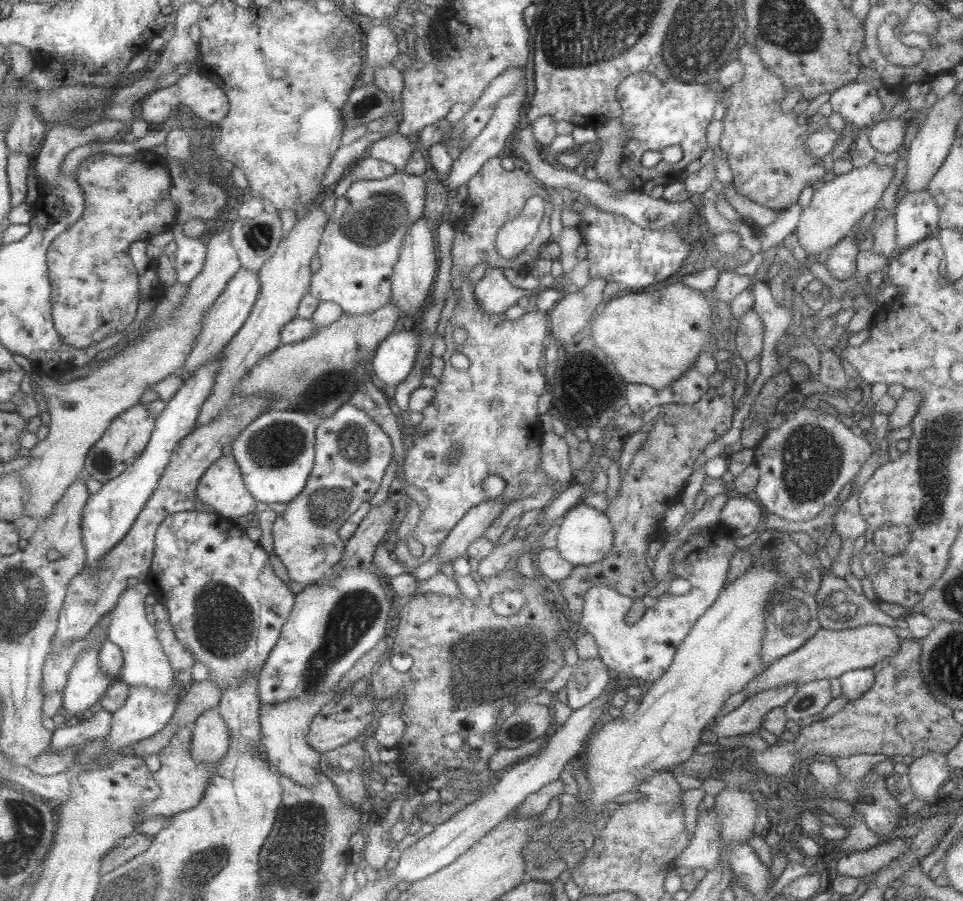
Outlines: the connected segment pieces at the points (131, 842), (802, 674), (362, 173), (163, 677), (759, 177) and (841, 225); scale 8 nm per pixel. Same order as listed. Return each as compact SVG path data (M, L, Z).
M136 833L132 836L128 836L122 840L112 852L108 852L108 854L104 856L104 862L102 862L102 876L125 866L131 860L134 860L136 856L148 852L148 850L153 847L154 842L156 842L156 836L146 833Z
M868 624L842 630L821 627L798 650L780 657L750 681L744 687L744 692L750 697L784 684L796 683L801 686L812 681L838 678L849 670L873 667L878 661L894 655L900 648L900 643L902 638L897 636L894 628L886 625Z
M366 156L361 159L347 175L334 188L338 198L346 196L354 183L361 180L382 180L394 176L398 172L398 167L385 160Z
M143 584L126 589L121 602L114 610L110 640L119 644L125 652L126 662L122 671L122 680L130 686L150 687L154 691L172 691L178 683L176 670L171 662L169 653L165 650L157 625L148 620L148 596L150 588Z
M744 44L738 59L746 69L742 80L732 84L725 96L728 109L724 115L724 130L720 147L728 154L733 172L732 184L737 194L766 207L781 210L796 204L807 186L812 186L826 174L822 157L808 155L806 140L810 136L808 117L794 110L782 111L781 104L788 95L782 79L770 71L756 52L756 47Z
M881 158L867 166L854 167L846 174L837 175L816 189L808 207L804 208L795 229L805 256L820 254L836 247L840 240L863 220L864 215L880 205L880 198L894 178L892 158Z

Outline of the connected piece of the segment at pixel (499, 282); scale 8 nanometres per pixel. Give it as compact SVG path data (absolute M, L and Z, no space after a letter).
M490 266L487 274L477 283L476 295L486 313L502 315L516 306L522 296L526 296L526 290L508 280L504 267Z

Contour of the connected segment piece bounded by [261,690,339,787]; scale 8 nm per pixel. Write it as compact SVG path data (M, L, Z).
M332 690L320 693L312 699L290 699L286 703L262 707L262 742L268 751L269 760L274 762L281 773L306 787L314 787L316 783L322 782L322 770L326 767L321 758L322 752L318 752L318 749L310 744L309 734L322 708L333 702L336 696L339 696L338 691Z

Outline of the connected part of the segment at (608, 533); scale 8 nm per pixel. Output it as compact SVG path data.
M580 504L576 506L562 521L562 531L558 550L563 554L566 560L578 565L591 565L600 563L606 559L606 555L610 554L615 546L615 532L613 524L609 517L600 510L588 506L588 504Z

